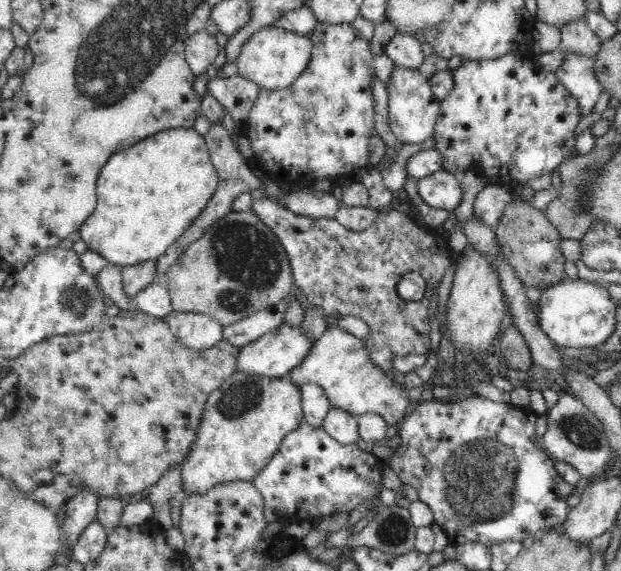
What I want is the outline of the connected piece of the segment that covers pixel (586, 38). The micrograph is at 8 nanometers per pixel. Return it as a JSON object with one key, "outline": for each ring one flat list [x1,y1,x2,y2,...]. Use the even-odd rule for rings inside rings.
{"outline":[[581,17,576,21,567,23,560,28,562,36,562,49,584,55,585,57,593,57,599,53,599,46,602,41,589,28,587,21]]}

